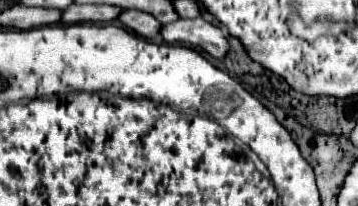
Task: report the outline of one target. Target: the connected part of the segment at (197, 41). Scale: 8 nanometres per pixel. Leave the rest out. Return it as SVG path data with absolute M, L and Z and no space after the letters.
M202 17L196 19L178 19L160 27L160 37L166 43L180 43L204 49L208 55L222 59L228 51L228 41L218 27L210 25Z

